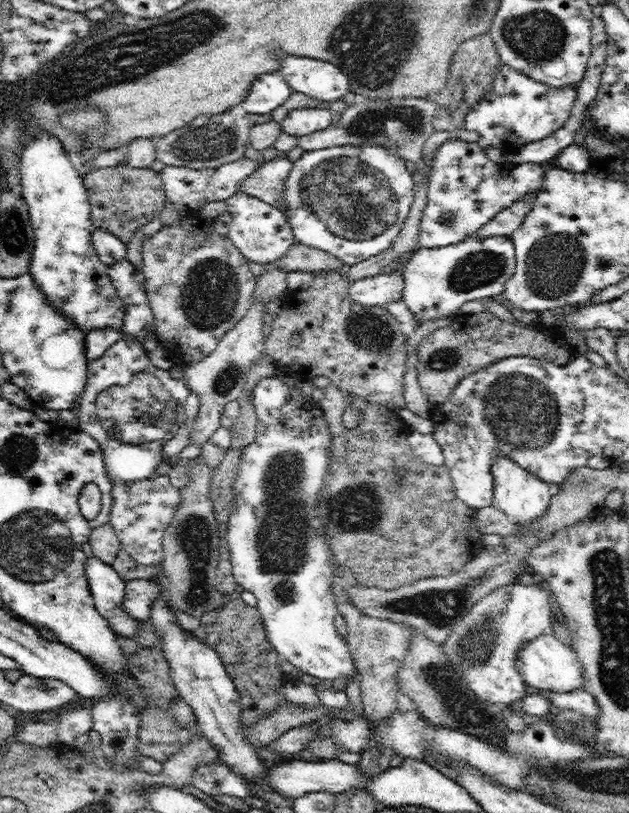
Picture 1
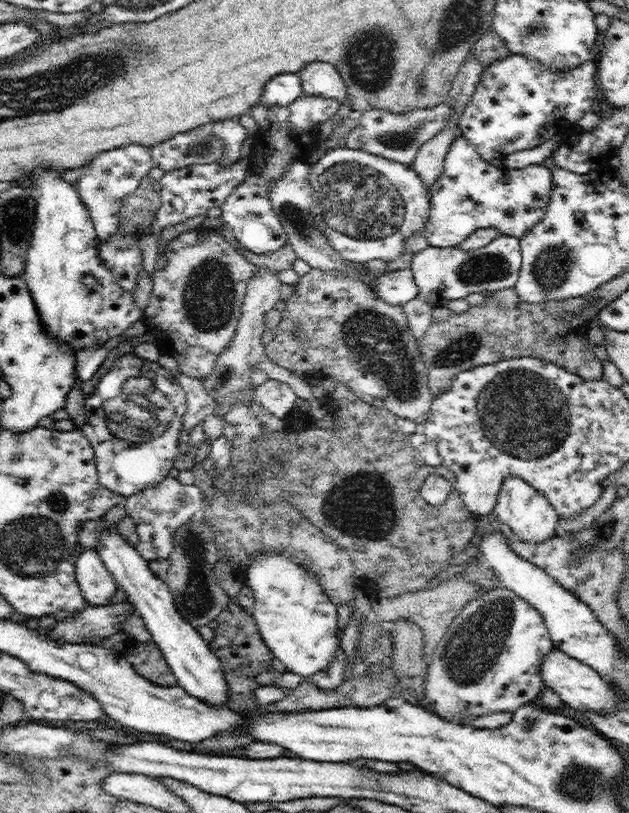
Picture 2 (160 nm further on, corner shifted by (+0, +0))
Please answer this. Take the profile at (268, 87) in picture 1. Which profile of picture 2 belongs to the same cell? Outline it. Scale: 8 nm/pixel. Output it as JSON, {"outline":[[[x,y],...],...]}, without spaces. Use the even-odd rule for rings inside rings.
{"outline":[[[282,73],[273,76],[265,84],[260,103],[268,107],[274,105],[288,106],[303,95],[300,84],[298,73]]]}

